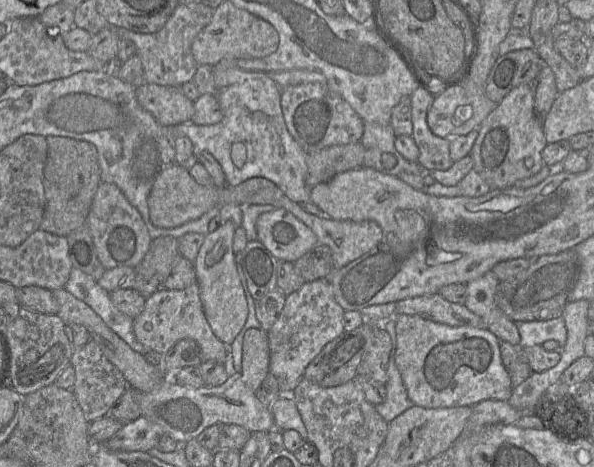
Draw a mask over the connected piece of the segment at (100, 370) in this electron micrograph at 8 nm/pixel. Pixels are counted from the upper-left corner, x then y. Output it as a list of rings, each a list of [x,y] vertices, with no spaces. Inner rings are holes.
[[[92,339],[82,348],[74,351],[71,364],[75,370],[75,384],[71,390],[86,419],[92,422],[107,415],[111,407],[129,387],[121,371],[108,360],[99,344]]]

